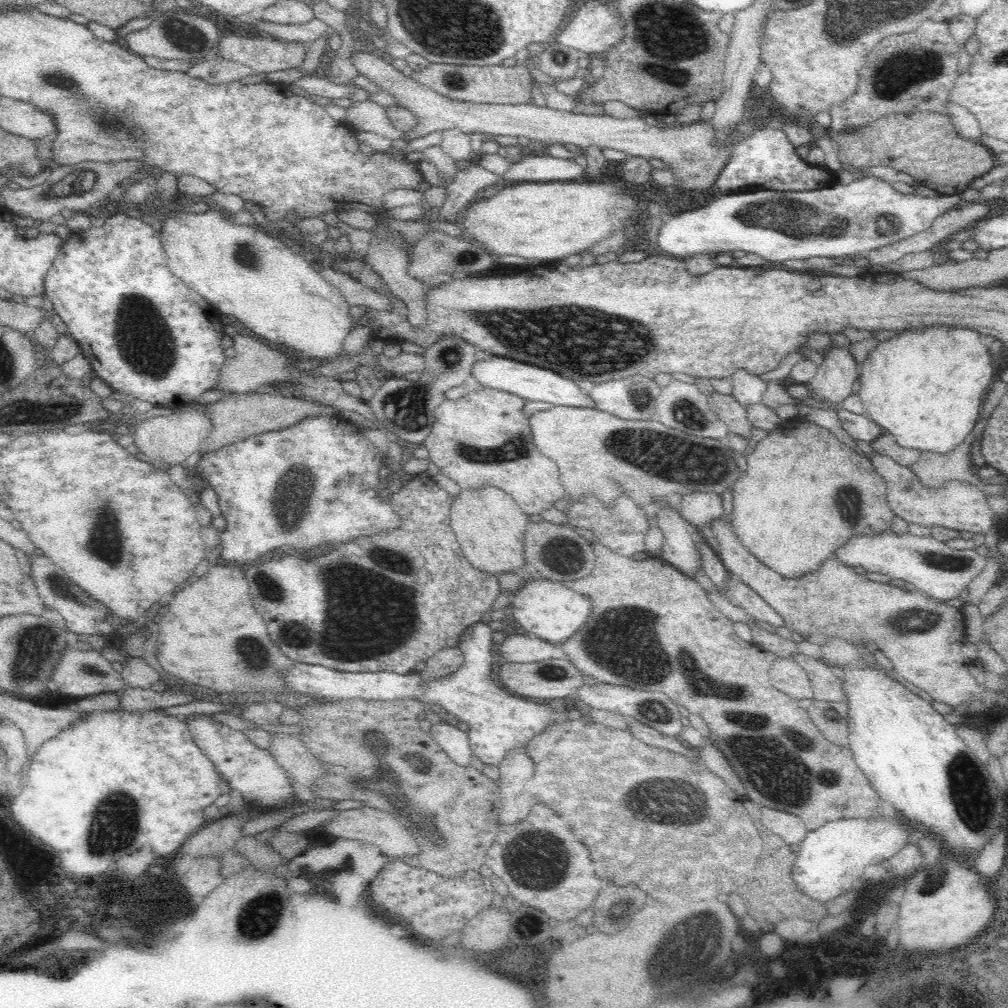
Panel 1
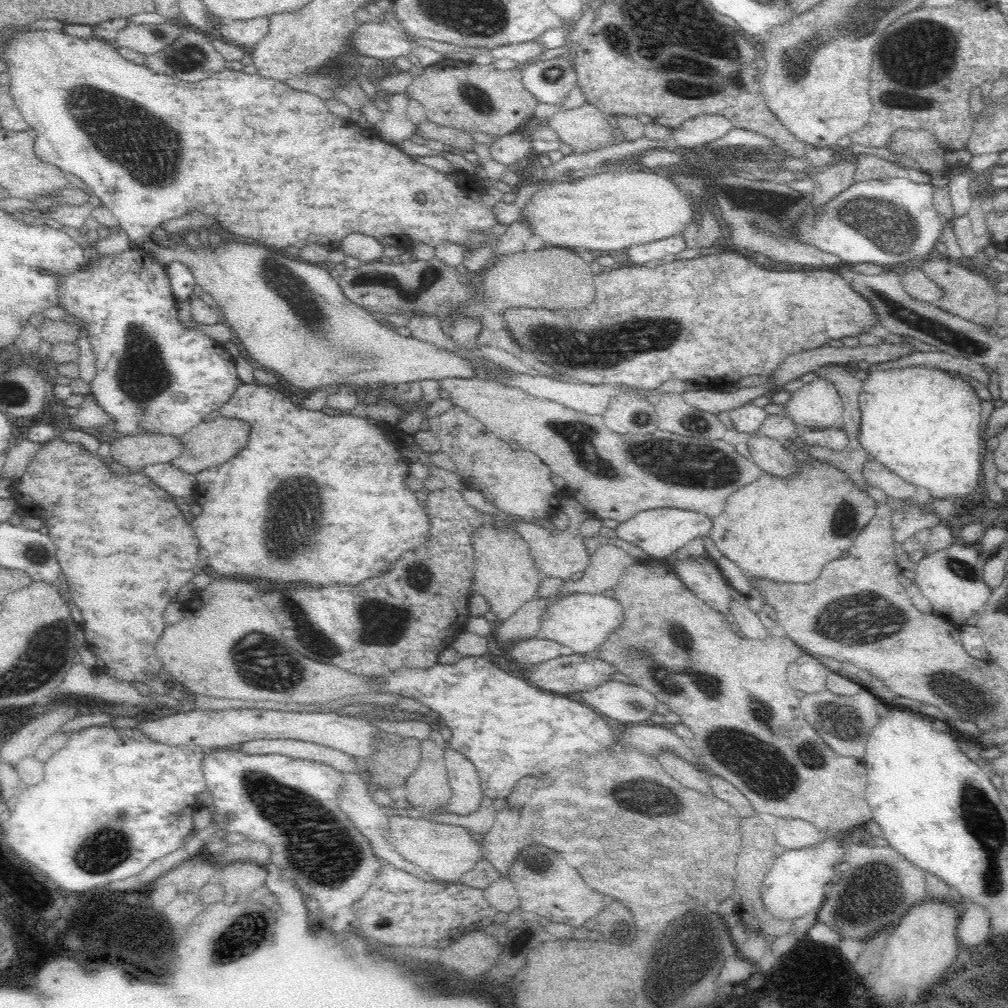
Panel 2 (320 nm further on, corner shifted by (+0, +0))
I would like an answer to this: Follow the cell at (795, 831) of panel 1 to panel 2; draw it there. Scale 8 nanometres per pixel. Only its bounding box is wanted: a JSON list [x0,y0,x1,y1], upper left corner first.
[774,820,822,848]

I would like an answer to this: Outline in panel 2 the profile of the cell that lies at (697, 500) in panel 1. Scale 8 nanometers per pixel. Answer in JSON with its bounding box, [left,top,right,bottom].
[614,507,711,561]

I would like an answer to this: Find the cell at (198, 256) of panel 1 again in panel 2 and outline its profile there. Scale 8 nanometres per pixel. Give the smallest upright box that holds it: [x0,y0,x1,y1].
[174,240,474,392]

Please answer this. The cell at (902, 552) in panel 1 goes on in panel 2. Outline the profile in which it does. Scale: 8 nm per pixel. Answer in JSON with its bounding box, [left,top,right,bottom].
[915,540,993,625]

